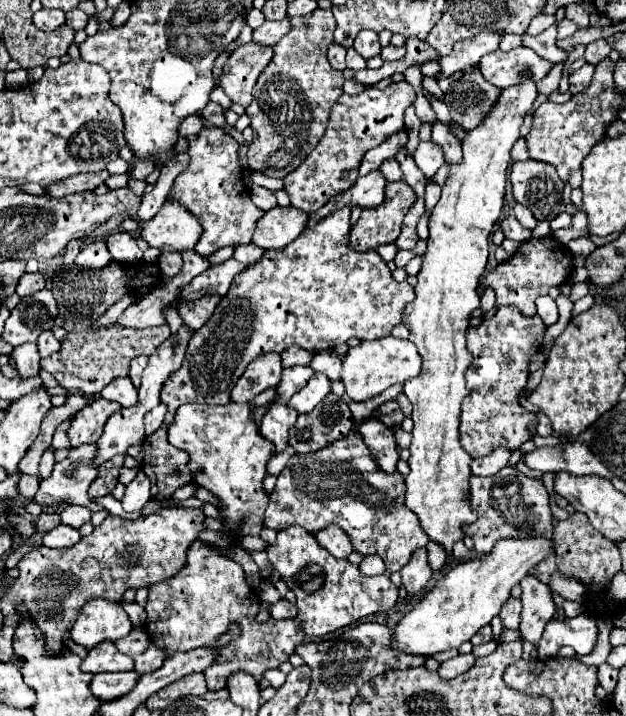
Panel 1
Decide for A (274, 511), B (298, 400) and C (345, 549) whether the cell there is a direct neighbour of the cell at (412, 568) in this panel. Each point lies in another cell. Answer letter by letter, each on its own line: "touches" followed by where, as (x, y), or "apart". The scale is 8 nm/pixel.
A: touches (410, 558)
B: apart
C: apart

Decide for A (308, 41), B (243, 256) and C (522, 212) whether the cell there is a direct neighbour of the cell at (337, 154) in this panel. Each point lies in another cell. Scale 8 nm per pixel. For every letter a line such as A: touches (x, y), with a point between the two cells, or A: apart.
A: touches (317, 141)
B: apart
C: apart

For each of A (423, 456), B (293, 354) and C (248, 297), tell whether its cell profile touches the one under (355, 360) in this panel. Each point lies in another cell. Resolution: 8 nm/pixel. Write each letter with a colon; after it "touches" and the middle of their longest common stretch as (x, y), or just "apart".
A: touches (419, 356)
B: apart
C: touches (375, 338)

